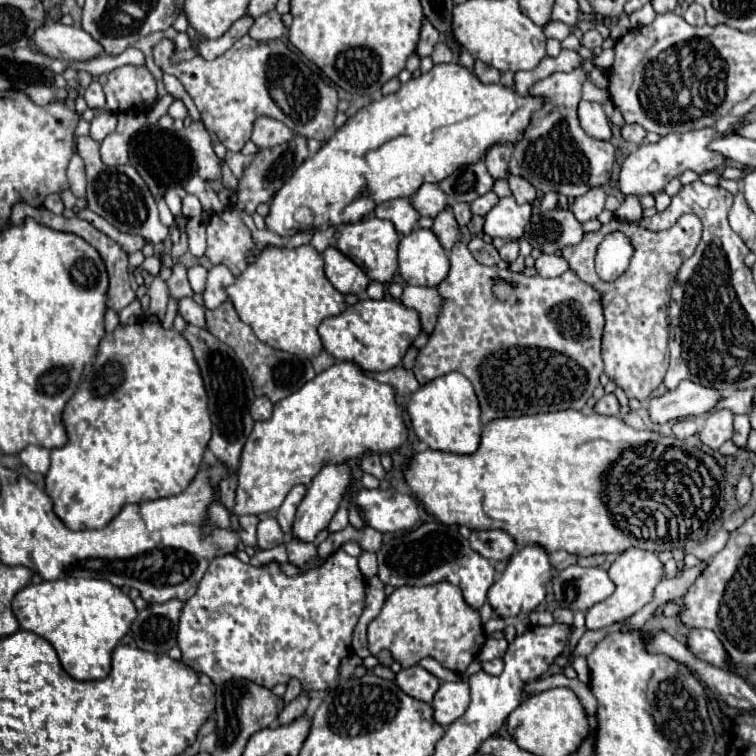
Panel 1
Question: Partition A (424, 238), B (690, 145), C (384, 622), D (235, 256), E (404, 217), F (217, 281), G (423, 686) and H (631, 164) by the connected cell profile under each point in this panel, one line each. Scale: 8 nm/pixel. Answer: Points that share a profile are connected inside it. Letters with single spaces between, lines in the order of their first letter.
A
B H
C
D
E
F
G

